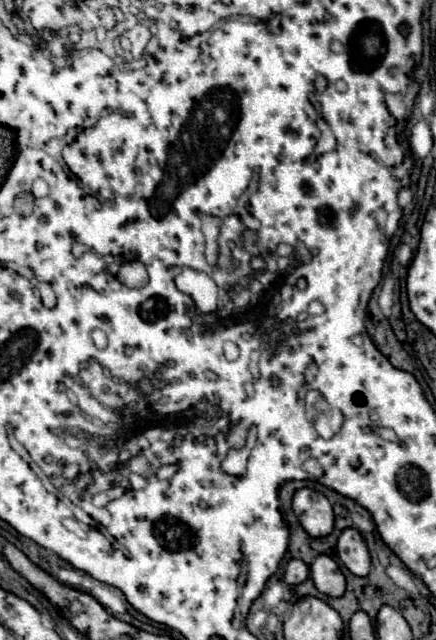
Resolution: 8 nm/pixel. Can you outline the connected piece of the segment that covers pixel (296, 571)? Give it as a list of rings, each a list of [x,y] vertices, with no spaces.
[[[289,560],[285,566],[285,582],[287,584],[301,584],[309,578],[309,566],[303,560]]]

